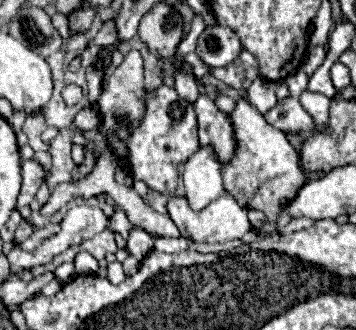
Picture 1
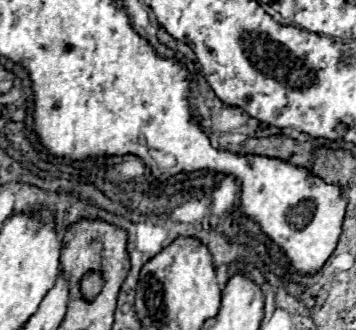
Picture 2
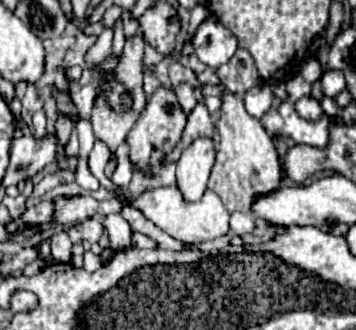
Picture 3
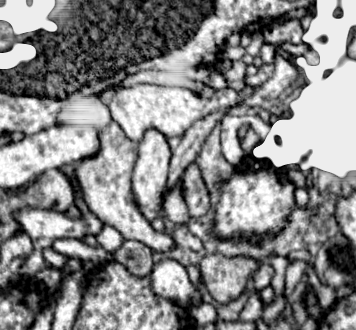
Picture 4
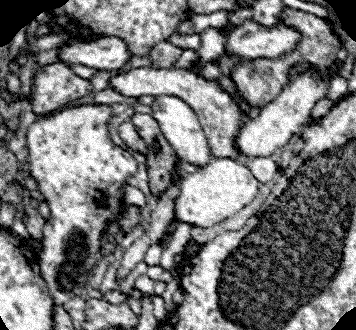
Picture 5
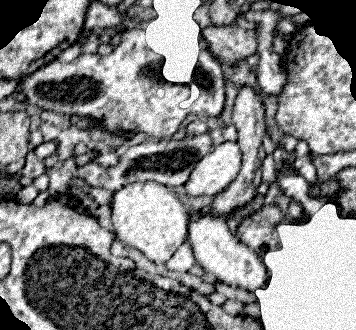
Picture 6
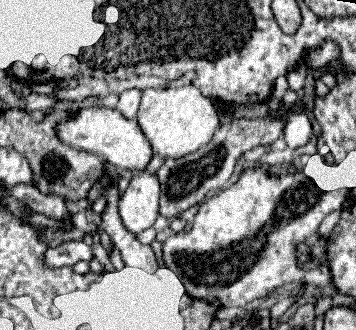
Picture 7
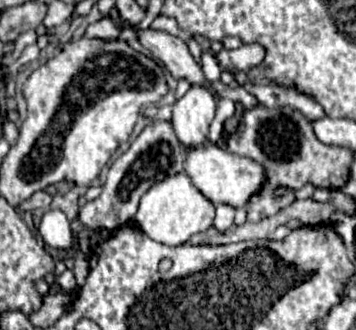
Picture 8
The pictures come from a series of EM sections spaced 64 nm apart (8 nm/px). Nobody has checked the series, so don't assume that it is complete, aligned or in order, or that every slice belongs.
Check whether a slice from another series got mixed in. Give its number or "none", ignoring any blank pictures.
2

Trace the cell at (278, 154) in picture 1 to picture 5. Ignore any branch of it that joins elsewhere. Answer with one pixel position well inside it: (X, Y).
(220, 116)

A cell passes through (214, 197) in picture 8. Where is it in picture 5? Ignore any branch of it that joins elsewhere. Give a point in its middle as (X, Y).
(273, 127)

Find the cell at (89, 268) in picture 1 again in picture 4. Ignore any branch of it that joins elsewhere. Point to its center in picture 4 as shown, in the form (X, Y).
(266, 51)

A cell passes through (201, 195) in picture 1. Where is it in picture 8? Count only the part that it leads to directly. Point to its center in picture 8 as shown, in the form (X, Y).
(192, 116)

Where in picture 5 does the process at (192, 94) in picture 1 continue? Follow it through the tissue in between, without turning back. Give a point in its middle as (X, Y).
(163, 160)

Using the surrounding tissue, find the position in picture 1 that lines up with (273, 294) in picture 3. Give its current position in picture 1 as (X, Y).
(297, 286)

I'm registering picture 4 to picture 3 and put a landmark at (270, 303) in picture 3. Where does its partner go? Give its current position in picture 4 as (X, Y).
(44, 47)

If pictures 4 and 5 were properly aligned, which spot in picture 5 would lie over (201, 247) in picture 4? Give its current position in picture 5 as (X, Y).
(98, 99)

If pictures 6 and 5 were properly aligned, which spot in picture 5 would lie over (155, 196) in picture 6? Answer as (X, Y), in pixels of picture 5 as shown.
(195, 182)

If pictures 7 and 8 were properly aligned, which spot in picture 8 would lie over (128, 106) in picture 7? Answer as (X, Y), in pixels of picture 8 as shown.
(225, 215)

